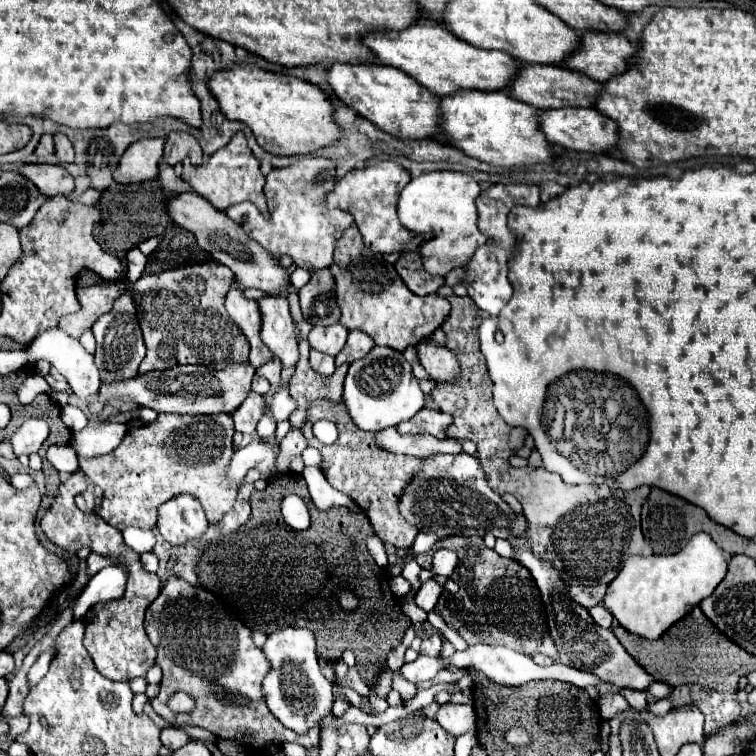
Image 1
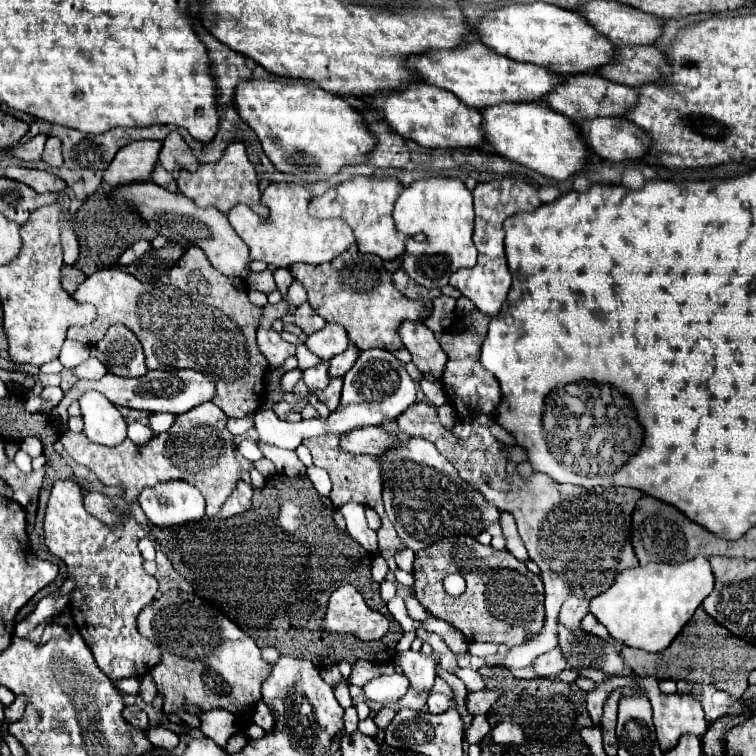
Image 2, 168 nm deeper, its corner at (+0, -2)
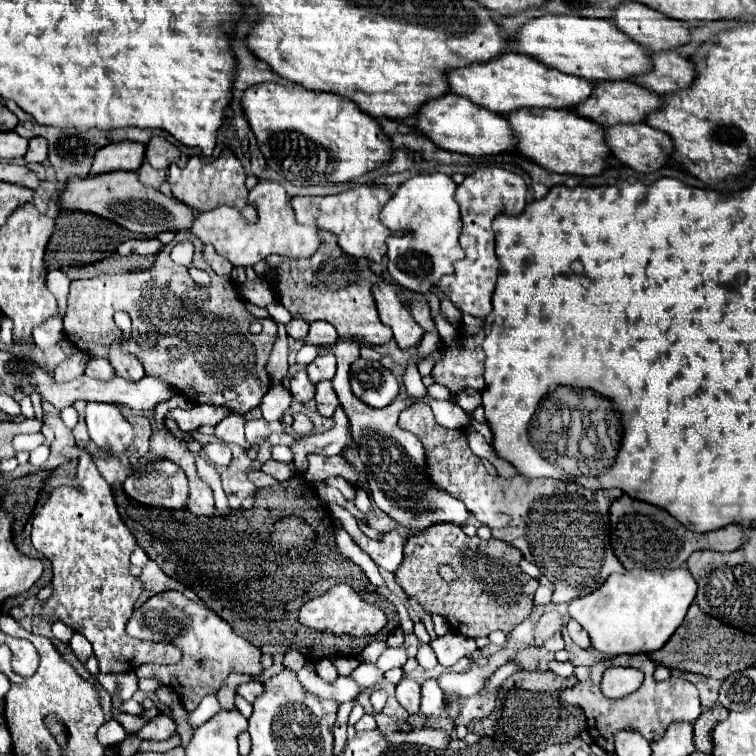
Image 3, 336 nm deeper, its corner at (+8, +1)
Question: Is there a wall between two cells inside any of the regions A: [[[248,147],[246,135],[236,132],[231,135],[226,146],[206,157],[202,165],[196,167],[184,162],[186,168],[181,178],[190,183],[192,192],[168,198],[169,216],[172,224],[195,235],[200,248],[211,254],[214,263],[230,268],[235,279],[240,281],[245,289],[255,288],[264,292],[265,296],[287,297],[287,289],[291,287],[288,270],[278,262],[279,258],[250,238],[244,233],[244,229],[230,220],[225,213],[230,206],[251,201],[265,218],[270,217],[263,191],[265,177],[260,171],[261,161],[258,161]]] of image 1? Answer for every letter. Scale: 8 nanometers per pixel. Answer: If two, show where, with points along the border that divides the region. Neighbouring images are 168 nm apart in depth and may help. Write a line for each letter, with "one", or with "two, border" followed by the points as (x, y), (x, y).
A: two, border (192, 191), (199, 194), (216, 209), (224, 211)

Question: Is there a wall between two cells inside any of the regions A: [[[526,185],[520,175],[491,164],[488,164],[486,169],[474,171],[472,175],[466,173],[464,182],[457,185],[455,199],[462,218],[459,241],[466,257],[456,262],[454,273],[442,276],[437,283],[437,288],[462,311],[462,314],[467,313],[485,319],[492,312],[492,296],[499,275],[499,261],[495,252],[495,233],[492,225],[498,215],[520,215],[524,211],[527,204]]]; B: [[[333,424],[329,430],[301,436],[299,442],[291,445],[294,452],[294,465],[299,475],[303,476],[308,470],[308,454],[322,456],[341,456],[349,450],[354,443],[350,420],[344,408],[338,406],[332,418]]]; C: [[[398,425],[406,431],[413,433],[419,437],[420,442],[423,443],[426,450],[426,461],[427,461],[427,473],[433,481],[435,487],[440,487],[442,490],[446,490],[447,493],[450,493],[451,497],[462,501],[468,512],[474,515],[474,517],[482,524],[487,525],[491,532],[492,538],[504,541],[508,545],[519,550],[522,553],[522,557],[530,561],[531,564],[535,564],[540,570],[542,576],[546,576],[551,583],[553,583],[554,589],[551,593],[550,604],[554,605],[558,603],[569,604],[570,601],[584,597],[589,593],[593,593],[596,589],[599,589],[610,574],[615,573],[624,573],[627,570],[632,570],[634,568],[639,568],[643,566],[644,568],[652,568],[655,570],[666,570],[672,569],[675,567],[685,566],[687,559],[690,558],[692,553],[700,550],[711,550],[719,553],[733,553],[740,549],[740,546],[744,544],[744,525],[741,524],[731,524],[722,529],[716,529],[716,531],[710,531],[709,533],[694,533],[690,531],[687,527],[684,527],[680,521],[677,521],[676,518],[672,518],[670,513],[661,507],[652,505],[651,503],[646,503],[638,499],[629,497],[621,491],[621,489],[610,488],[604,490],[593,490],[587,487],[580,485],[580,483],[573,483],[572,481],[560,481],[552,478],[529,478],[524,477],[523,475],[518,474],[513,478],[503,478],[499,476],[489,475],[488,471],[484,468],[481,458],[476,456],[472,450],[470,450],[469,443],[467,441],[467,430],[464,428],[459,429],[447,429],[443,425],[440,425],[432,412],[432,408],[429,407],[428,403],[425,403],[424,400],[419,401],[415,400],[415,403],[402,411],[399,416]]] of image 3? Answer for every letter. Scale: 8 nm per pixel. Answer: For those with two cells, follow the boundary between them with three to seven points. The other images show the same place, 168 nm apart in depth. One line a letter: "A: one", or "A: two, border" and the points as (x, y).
A: one
B: one
C: two, border (624, 494), (609, 507), (610, 526), (608, 534), (613, 553), (626, 570)

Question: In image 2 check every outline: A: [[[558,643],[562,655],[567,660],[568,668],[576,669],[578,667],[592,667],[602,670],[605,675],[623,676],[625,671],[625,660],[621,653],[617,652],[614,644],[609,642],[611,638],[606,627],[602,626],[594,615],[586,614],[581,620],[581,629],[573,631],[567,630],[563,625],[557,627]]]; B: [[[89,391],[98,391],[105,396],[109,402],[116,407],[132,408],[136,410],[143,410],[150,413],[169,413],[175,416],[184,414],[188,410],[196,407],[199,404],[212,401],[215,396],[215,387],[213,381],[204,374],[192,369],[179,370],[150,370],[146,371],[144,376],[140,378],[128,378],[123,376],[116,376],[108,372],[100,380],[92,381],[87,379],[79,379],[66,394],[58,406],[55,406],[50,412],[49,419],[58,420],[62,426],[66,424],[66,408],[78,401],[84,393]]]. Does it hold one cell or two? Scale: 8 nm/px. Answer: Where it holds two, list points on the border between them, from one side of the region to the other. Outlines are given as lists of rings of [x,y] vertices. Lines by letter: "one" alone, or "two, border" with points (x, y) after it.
A: two, border (581, 630), (595, 635), (608, 641)
B: one

